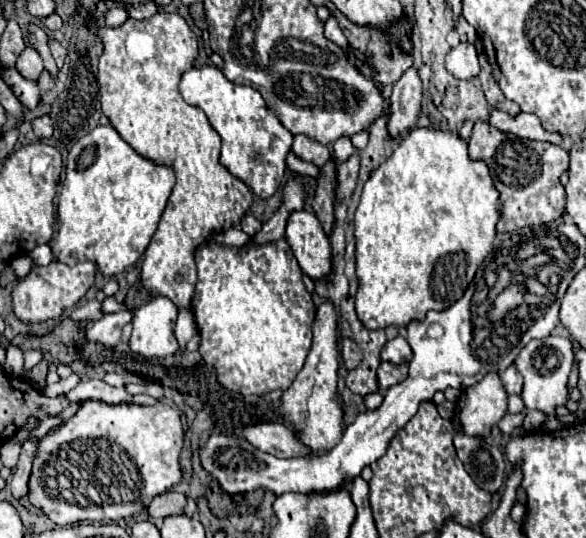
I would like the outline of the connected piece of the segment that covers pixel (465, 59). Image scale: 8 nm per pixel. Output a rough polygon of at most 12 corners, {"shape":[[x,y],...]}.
{"shape":[[459,44],[445,68],[461,80],[479,74],[473,44]]}

